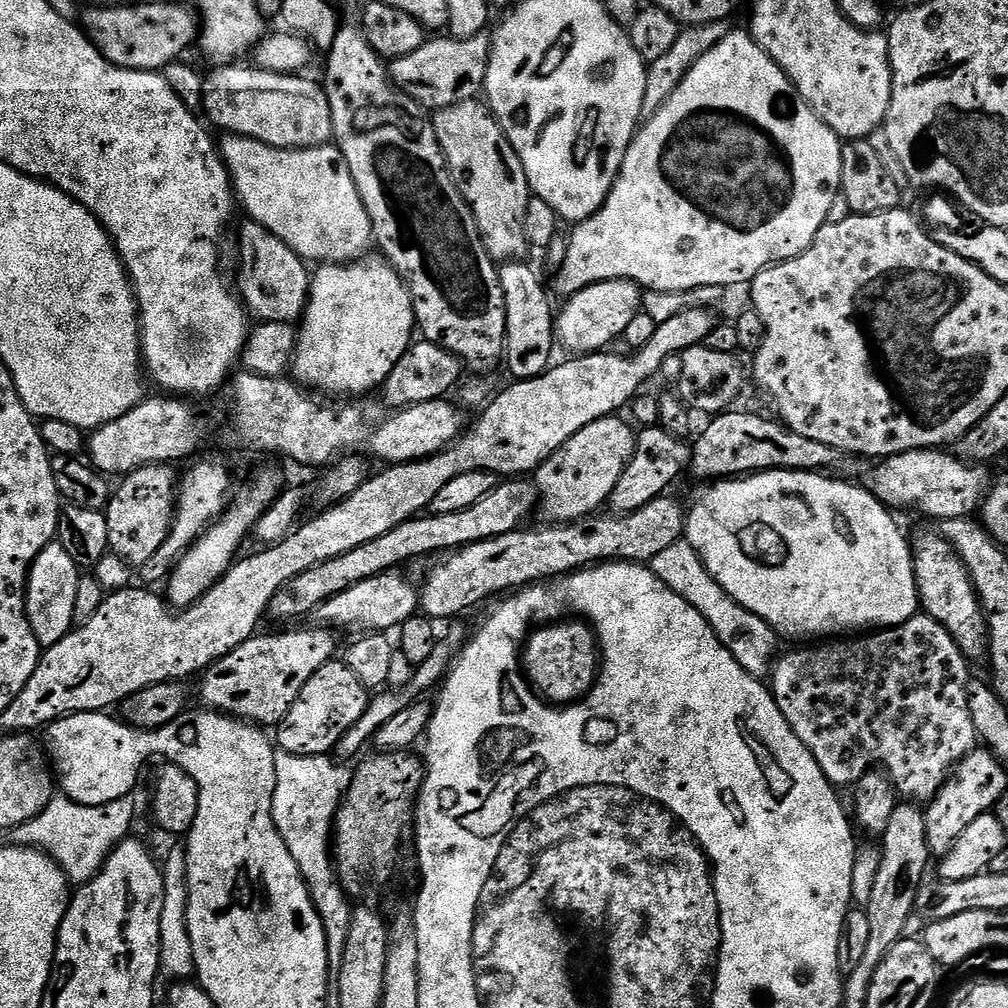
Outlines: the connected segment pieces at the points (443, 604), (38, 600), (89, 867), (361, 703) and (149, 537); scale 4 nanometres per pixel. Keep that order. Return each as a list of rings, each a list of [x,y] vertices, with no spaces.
[[[665,494],[659,496],[657,500],[651,500],[646,502],[646,506],[642,506],[638,510],[633,512],[626,512],[623,514],[593,514],[582,518],[581,520],[575,520],[572,524],[556,524],[555,526],[544,526],[548,528],[536,528],[533,532],[528,532],[529,530],[517,530],[511,532],[510,534],[502,534],[498,538],[490,538],[489,540],[483,540],[482,542],[474,542],[473,544],[468,544],[464,548],[457,548],[445,555],[432,569],[428,572],[428,577],[424,580],[424,588],[419,589],[420,594],[420,608],[422,609],[423,615],[431,618],[433,621],[441,622],[440,620],[451,621],[453,618],[460,618],[463,612],[468,612],[471,610],[475,604],[480,604],[483,602],[487,596],[499,597],[501,594],[507,593],[509,590],[519,590],[525,586],[531,586],[537,582],[547,581],[549,578],[559,578],[562,576],[567,576],[571,573],[581,571],[589,566],[595,566],[601,562],[635,562],[638,564],[647,565],[651,562],[655,556],[662,554],[662,550],[667,550],[668,547],[674,546],[674,542],[685,539],[686,536],[686,508],[685,505],[680,505],[678,501],[671,500],[671,495]]]
[[[59,542],[47,544],[28,570],[28,591],[24,594],[24,609],[28,611],[28,621],[38,638],[41,649],[47,650],[62,638],[66,638],[74,625],[74,598],[78,594],[78,582],[82,572]]]
[[[60,794],[50,801],[30,822],[11,829],[17,845],[26,848],[39,848],[56,861],[61,870],[68,875],[73,885],[86,884],[100,873],[100,867],[117,844],[129,835],[132,819],[136,816],[136,804],[132,796],[118,798],[106,806],[82,806],[78,802]]]
[[[333,658],[312,675],[306,686],[302,686],[302,694],[298,694],[294,706],[290,706],[286,718],[282,718],[275,729],[275,743],[280,750],[294,755],[322,756],[331,753],[346,730],[362,718],[369,699],[369,689],[365,688],[358,674],[354,674],[343,659]]]
[[[151,464],[128,473],[119,481],[108,502],[111,555],[120,556],[133,566],[142,566],[158,554],[162,542],[172,532],[174,513],[178,508],[178,472],[172,464]]]

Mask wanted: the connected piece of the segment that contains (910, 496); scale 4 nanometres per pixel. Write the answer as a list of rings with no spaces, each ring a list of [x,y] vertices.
[[[919,448],[906,450],[897,456],[885,456],[879,461],[877,468],[872,468],[862,479],[863,487],[868,489],[874,498],[883,502],[885,508],[918,508],[928,516],[933,516],[936,522],[946,520],[966,520],[979,513],[980,505],[984,503],[989,488],[994,483],[994,476],[988,473],[989,469],[982,464],[974,464],[957,458],[951,451],[940,448]]]

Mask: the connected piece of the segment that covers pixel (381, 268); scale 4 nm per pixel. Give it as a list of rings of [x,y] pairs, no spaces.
[[[375,254],[365,255],[363,258],[349,262],[347,264],[324,264],[315,269],[312,276],[312,290],[308,296],[308,309],[304,311],[302,323],[298,328],[298,339],[296,342],[296,358],[292,362],[291,371],[294,373],[295,379],[299,381],[303,387],[309,390],[321,388],[324,392],[329,392],[332,398],[360,398],[363,392],[372,392],[381,387],[384,379],[390,374],[390,370],[394,370],[394,366],[398,366],[398,358],[402,358],[402,354],[406,354],[406,350],[414,343],[414,333],[417,331],[416,311],[412,305],[412,296],[408,292],[408,285],[397,274],[396,269],[384,259],[383,255]]]

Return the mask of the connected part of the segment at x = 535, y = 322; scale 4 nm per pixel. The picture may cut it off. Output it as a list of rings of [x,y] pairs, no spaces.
[[[508,262],[499,269],[500,285],[506,302],[506,368],[513,372],[516,380],[529,380],[547,372],[553,363],[552,346],[554,347],[554,308],[548,301],[548,292],[540,281],[540,276],[528,262]]]

